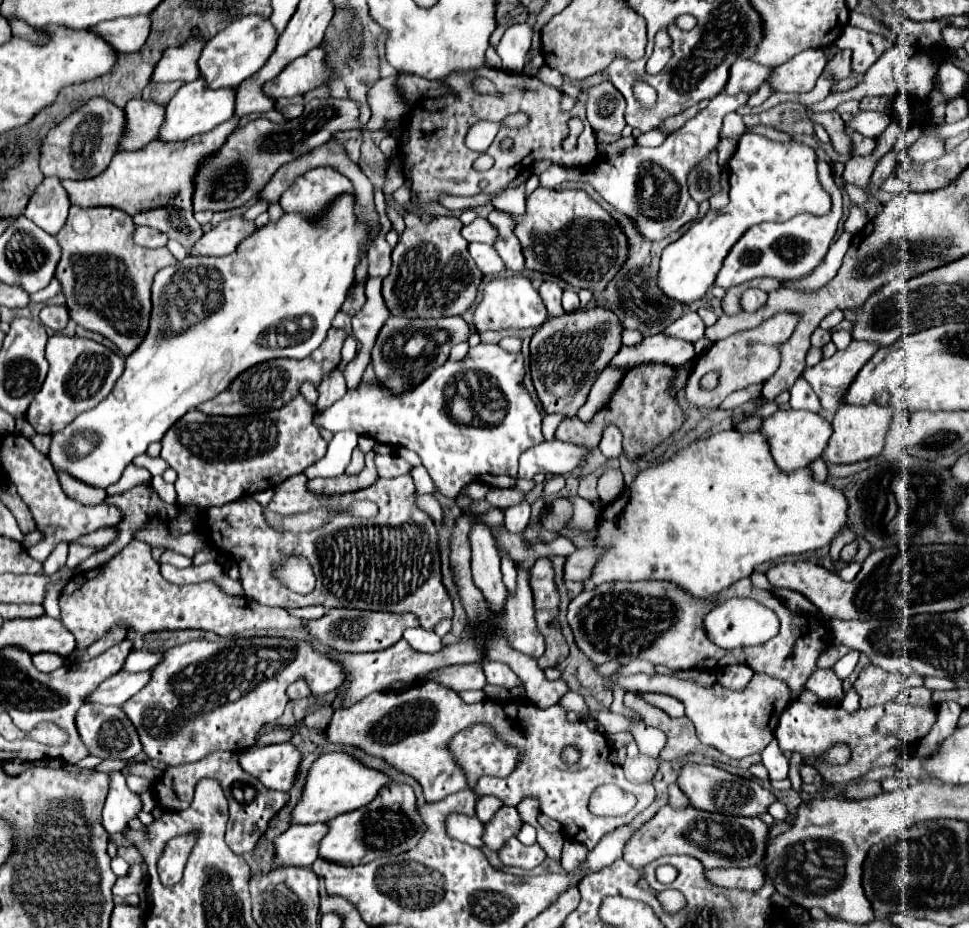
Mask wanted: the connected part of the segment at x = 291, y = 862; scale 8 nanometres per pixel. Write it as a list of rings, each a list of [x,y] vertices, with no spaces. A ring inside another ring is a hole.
[[[315,823],[307,827],[291,825],[273,841],[275,867],[311,867],[313,861],[317,859],[319,839],[325,833],[327,833],[325,823]]]

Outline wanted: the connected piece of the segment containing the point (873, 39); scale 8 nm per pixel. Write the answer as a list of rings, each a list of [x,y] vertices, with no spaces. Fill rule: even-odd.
[[[847,25],[841,33],[841,37],[835,41],[837,49],[849,49],[851,55],[851,67],[855,73],[867,71],[887,49],[889,41],[881,35],[867,33],[863,29]]]

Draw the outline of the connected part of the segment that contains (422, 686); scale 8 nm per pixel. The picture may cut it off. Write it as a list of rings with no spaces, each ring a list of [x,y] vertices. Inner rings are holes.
[[[419,681],[401,693],[371,693],[353,707],[335,711],[325,729],[325,737],[329,743],[351,745],[363,749],[373,757],[385,759],[397,771],[407,773],[415,781],[419,781],[425,801],[435,803],[457,791],[467,789],[463,773],[451,763],[451,755],[445,751],[445,743],[451,739],[451,735],[471,727],[473,723],[485,723],[493,727],[501,741],[521,751],[521,759],[509,777],[481,777],[473,791],[479,797],[495,795],[505,805],[517,805],[521,799],[533,795],[539,797],[541,813],[561,823],[573,823],[577,827],[577,833],[569,831],[567,835],[586,845],[589,851],[605,833],[629,823],[655,799],[655,789],[651,783],[629,783],[623,775],[623,769],[609,761],[611,751],[601,733],[589,731],[581,721],[569,723],[559,705],[541,709],[531,707],[527,701],[495,703],[489,699],[469,705],[453,689],[437,681]],[[565,747],[575,747],[579,751],[581,757],[577,763],[563,763],[561,753]],[[603,783],[613,783],[625,791],[631,791],[637,797],[637,805],[623,817],[591,815],[587,809],[589,797]]]

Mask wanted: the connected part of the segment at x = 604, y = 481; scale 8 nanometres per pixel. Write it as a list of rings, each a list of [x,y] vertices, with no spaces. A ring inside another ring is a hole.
[[[613,469],[613,471],[605,471],[605,473],[599,477],[599,481],[597,481],[599,499],[601,499],[603,503],[611,503],[611,501],[615,501],[615,499],[621,495],[623,487],[625,487],[625,483],[623,483],[623,475],[621,475],[619,469],[617,469],[617,471],[615,471],[615,469]]]

